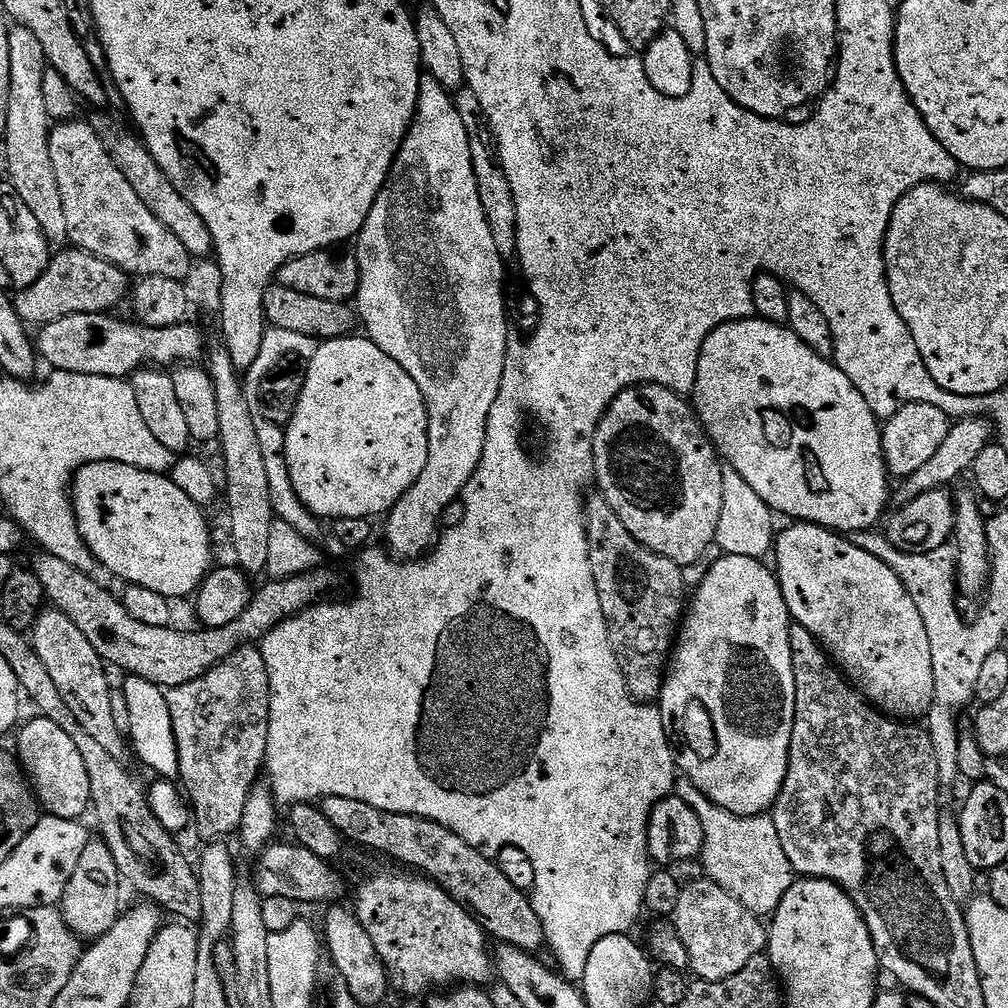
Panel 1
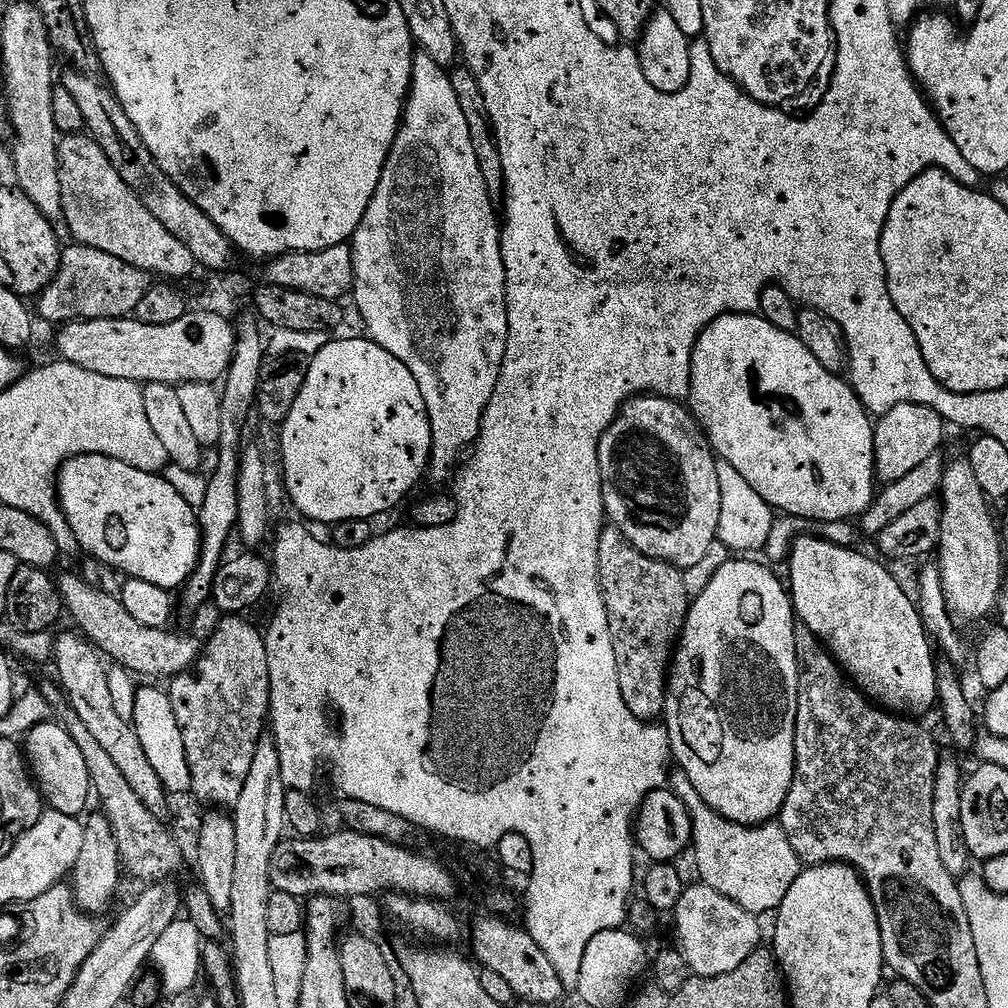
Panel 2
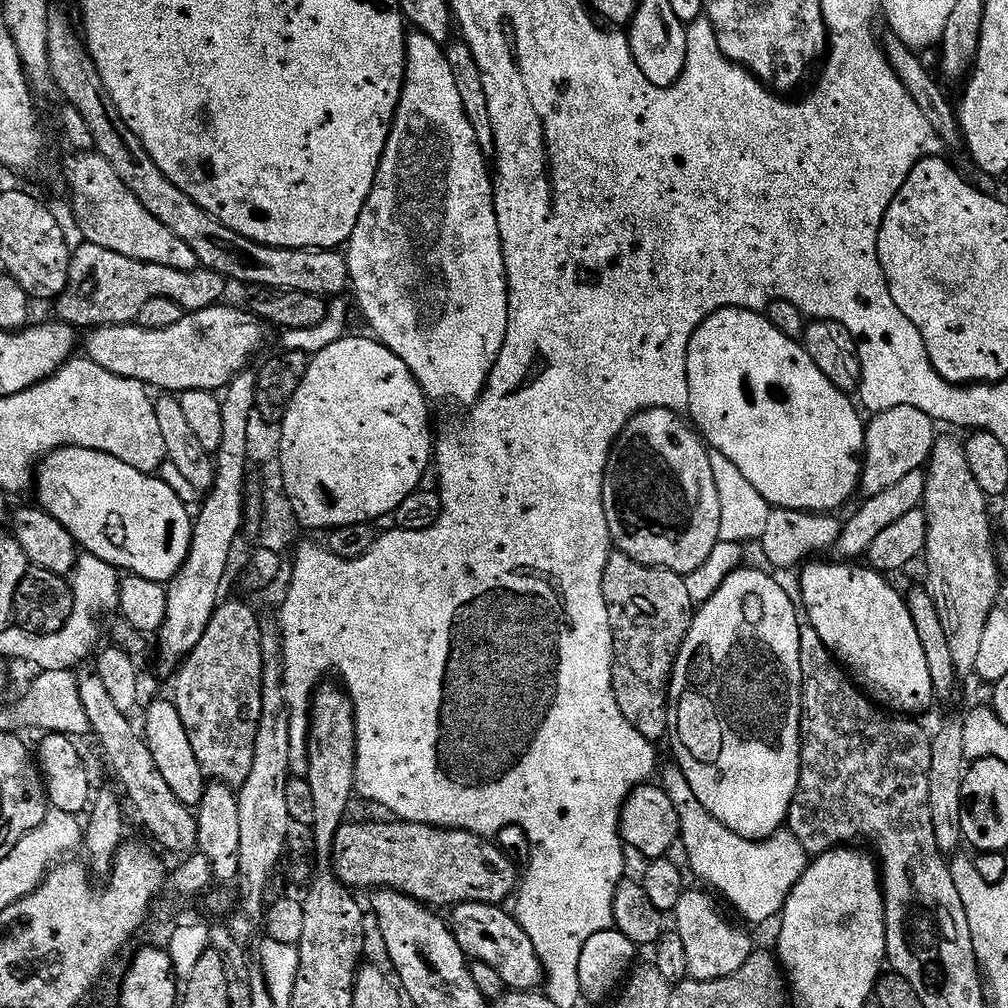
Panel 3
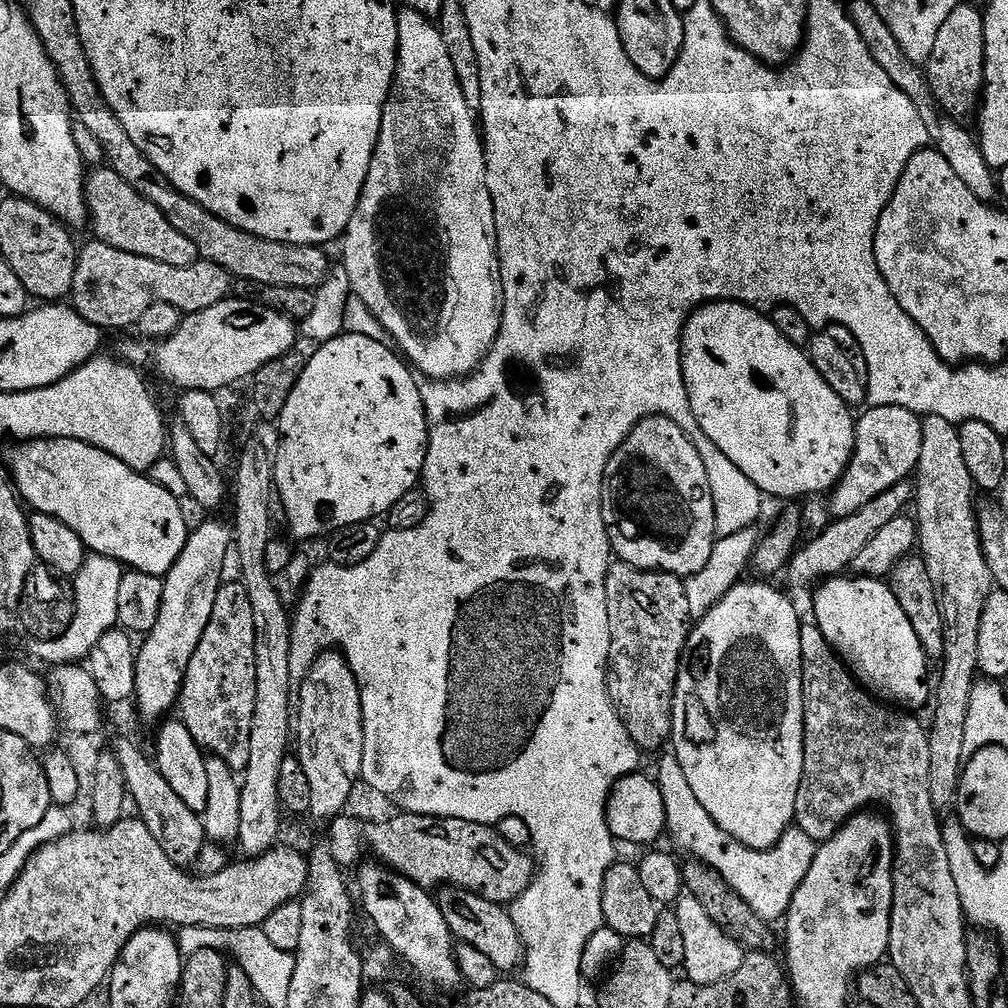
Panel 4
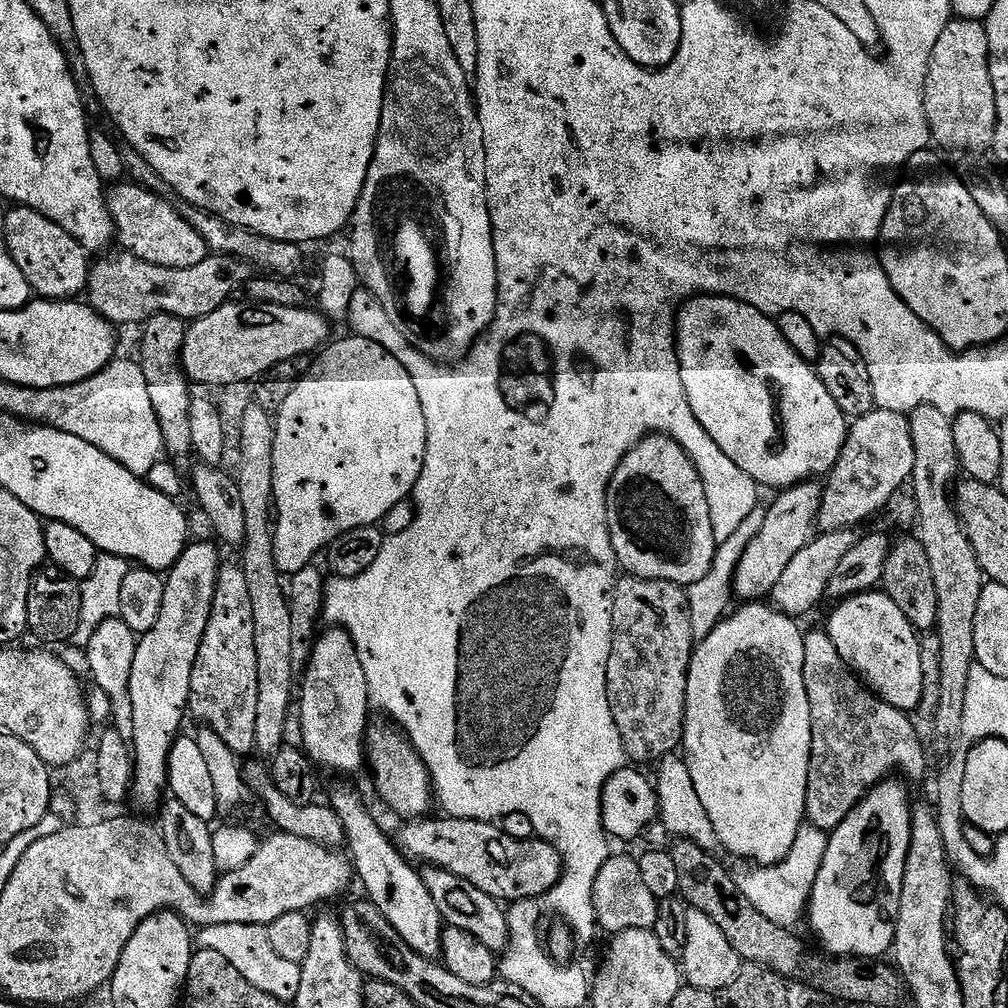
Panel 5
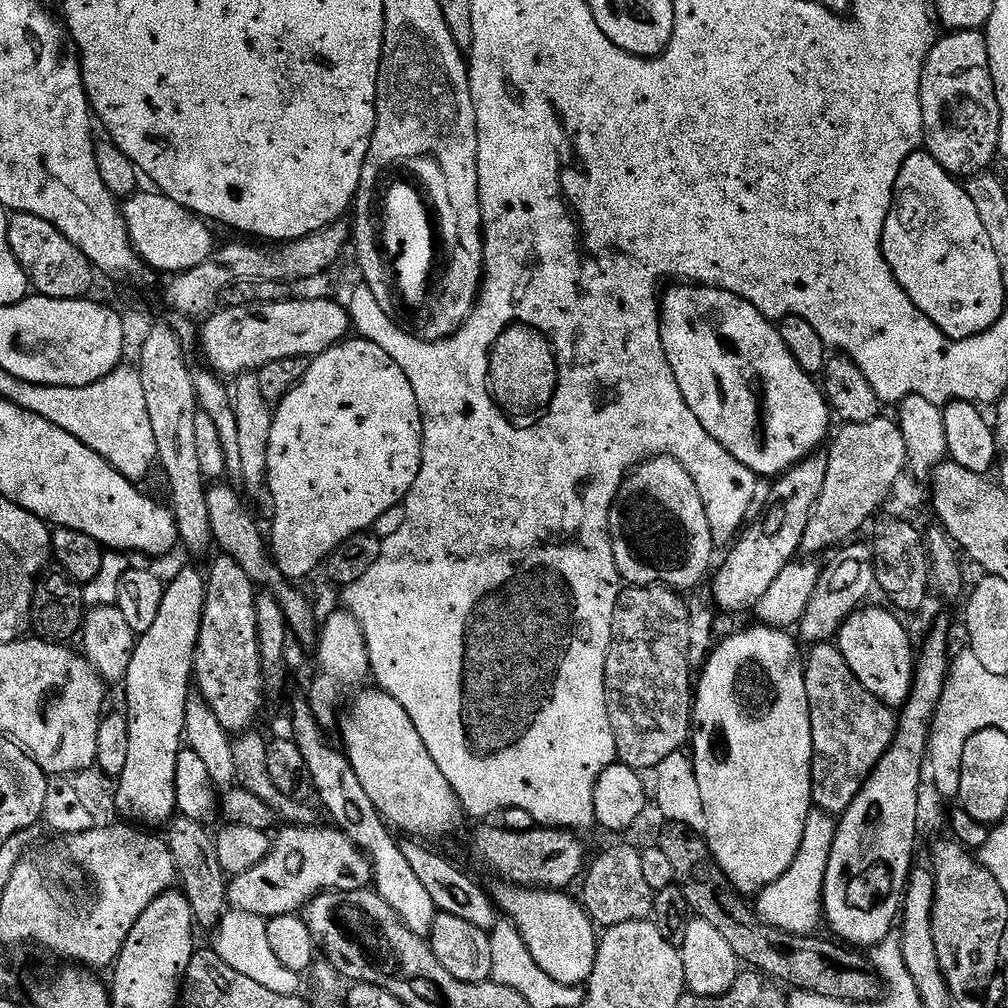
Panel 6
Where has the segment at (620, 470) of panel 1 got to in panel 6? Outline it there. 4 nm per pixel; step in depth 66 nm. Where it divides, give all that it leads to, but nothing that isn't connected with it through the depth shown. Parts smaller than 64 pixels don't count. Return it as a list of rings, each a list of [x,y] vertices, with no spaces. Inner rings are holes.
[[[654,456],[628,473],[620,494],[608,513],[608,529],[612,535],[614,562],[625,585],[685,590],[684,588],[694,587],[707,574],[708,567],[709,572],[713,567],[714,545],[710,534],[710,518],[706,518],[706,506],[702,502],[700,488],[694,486],[690,470],[686,470],[686,466],[682,466],[682,462],[678,462],[673,456]]]

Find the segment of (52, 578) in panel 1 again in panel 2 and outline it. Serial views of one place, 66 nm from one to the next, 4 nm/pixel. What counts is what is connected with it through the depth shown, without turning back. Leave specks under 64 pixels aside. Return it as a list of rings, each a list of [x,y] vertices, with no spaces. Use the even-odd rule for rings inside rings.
[[[68,572],[59,577],[60,597],[64,600],[67,615],[76,619],[79,635],[83,636],[97,652],[103,654],[113,665],[126,669],[136,678],[141,676],[168,676],[175,678],[188,671],[202,655],[201,641],[192,636],[179,636],[165,628],[144,626],[123,606],[119,595],[111,596],[95,588],[88,580]]]

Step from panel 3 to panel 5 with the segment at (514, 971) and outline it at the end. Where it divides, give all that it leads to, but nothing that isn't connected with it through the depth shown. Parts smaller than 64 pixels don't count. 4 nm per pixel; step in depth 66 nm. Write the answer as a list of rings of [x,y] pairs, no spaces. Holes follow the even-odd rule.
[[[426,866],[421,869],[421,876],[430,892],[440,917],[447,927],[452,927],[473,934],[487,949],[500,954],[508,946],[509,924],[503,905],[473,886],[464,878],[450,874],[441,868]]]

